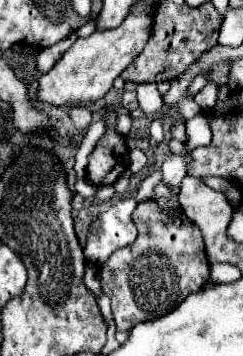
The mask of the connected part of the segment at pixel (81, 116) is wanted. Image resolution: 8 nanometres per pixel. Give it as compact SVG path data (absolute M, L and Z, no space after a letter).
M70 107L68 115L74 121L76 129L86 129L90 125L90 121L92 121L92 115L90 115L90 111L86 107Z

